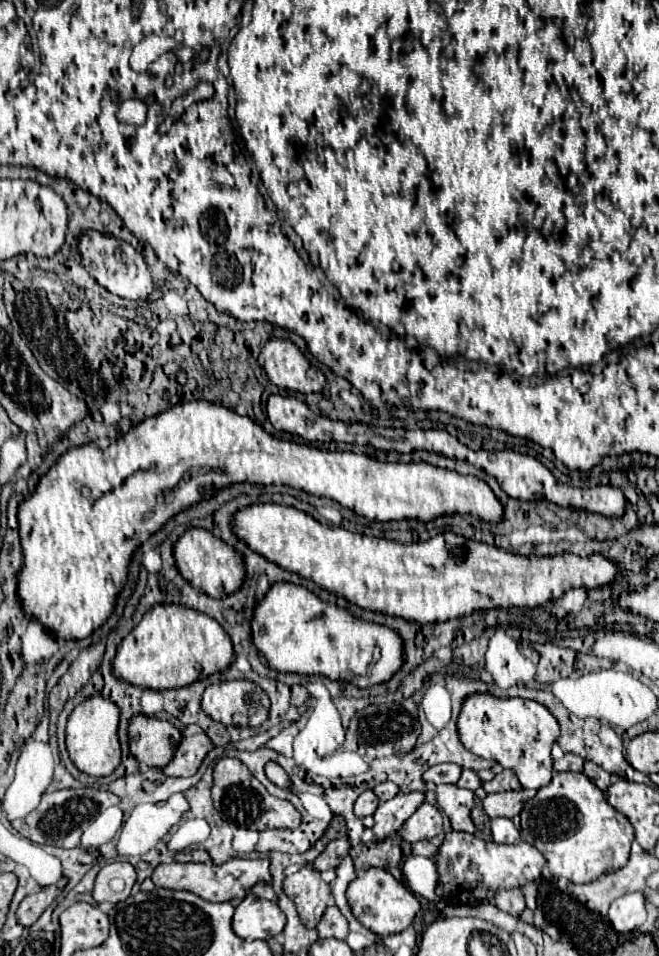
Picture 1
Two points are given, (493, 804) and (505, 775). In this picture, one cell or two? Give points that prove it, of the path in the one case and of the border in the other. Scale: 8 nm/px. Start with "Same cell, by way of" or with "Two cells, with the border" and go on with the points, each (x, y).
Two cells, with the border (488, 794), (512, 790), (521, 790), (522, 788)

